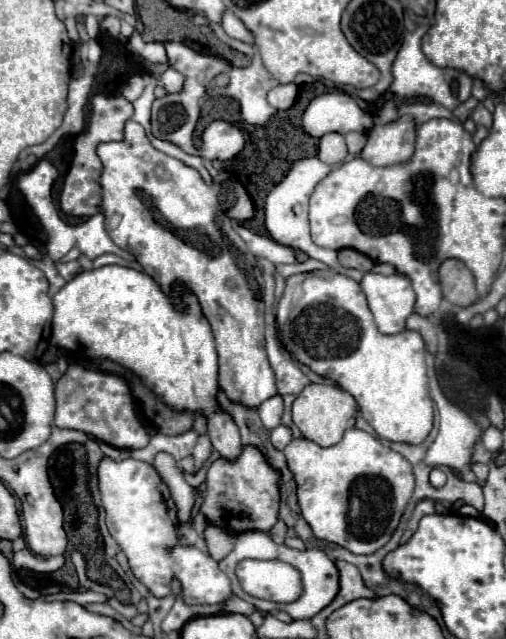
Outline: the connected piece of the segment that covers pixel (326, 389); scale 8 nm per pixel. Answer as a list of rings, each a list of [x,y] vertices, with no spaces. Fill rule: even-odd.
[[[306,385],[302,389],[302,393],[296,397],[294,405],[292,405],[292,419],[296,423],[296,427],[302,431],[302,435],[322,447],[330,447],[336,445],[346,429],[352,429],[356,423],[356,399],[342,391],[336,385]]]

